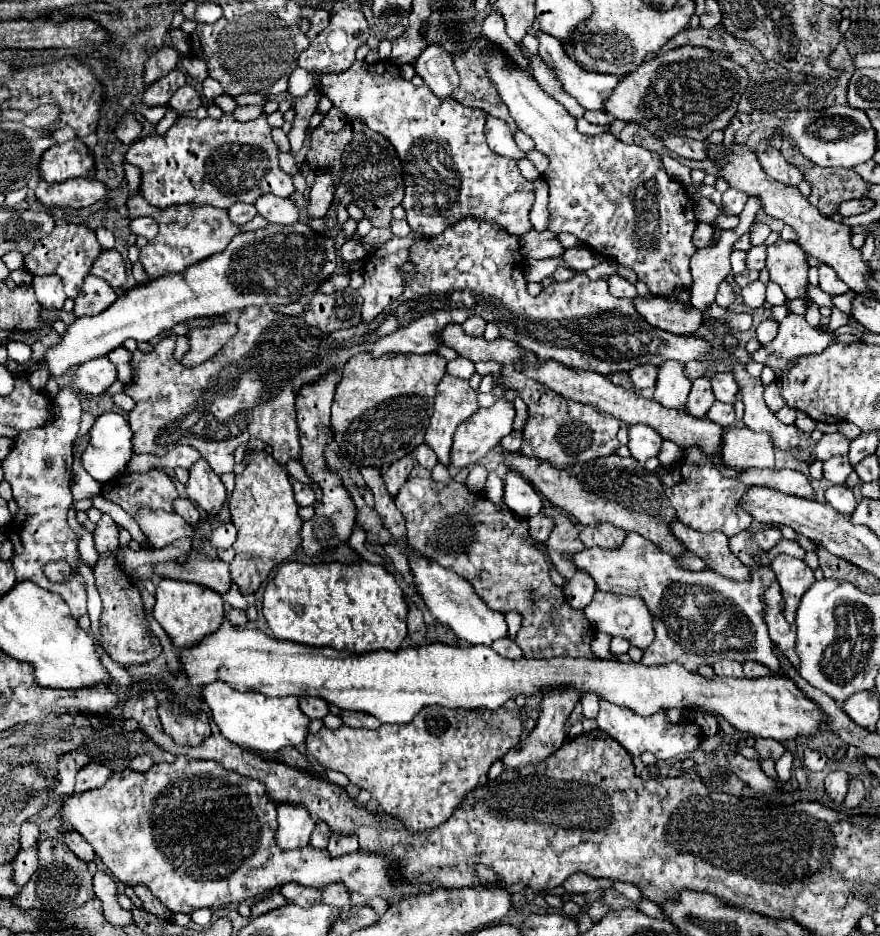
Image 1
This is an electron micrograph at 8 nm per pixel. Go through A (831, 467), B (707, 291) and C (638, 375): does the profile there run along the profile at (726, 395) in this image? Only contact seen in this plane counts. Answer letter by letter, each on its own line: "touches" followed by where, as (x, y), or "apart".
A: apart
B: apart
C: apart

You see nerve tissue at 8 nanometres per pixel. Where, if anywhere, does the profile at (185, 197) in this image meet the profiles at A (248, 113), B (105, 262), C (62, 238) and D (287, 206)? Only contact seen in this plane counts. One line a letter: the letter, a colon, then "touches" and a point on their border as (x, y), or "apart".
A: touches (245, 121)
B: apart
C: apart
D: touches (272, 193)

